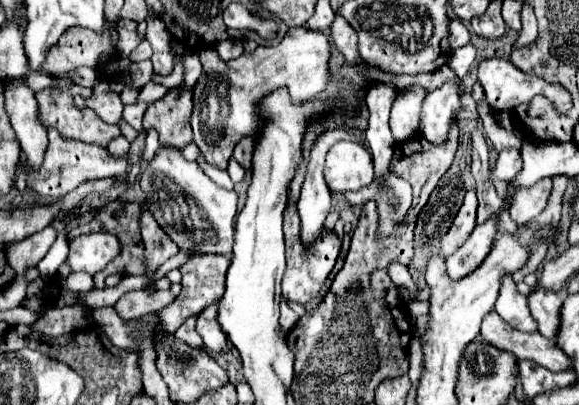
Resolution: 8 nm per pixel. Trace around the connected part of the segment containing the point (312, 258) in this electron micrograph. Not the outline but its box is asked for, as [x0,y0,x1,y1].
[283,201,341,301]

